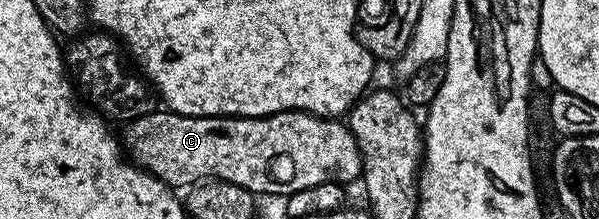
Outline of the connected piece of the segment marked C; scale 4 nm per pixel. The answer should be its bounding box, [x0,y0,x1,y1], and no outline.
[123,109,363,197]

